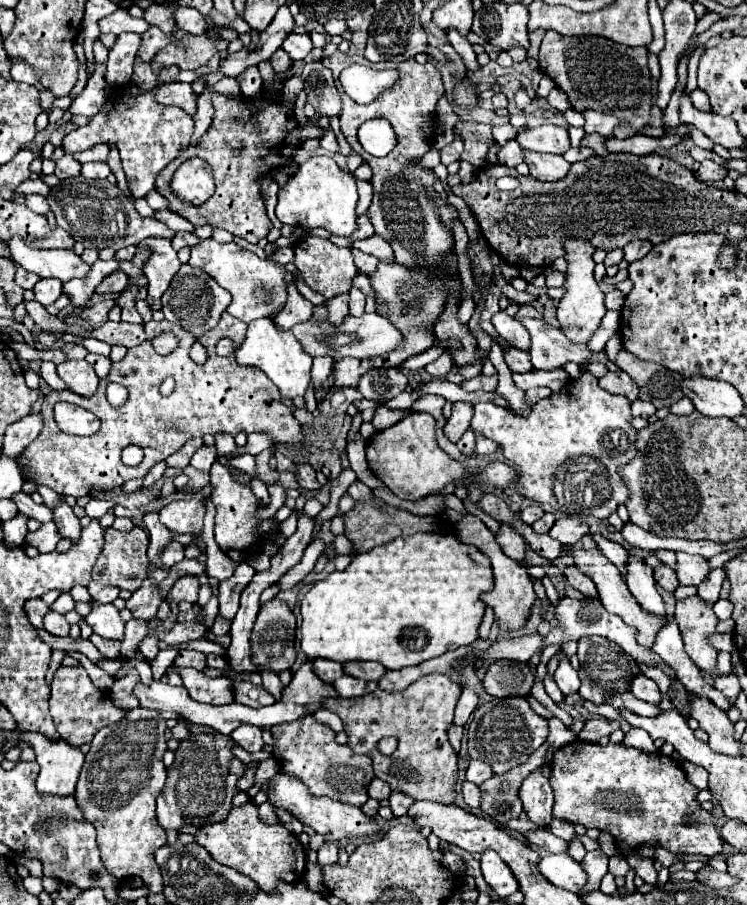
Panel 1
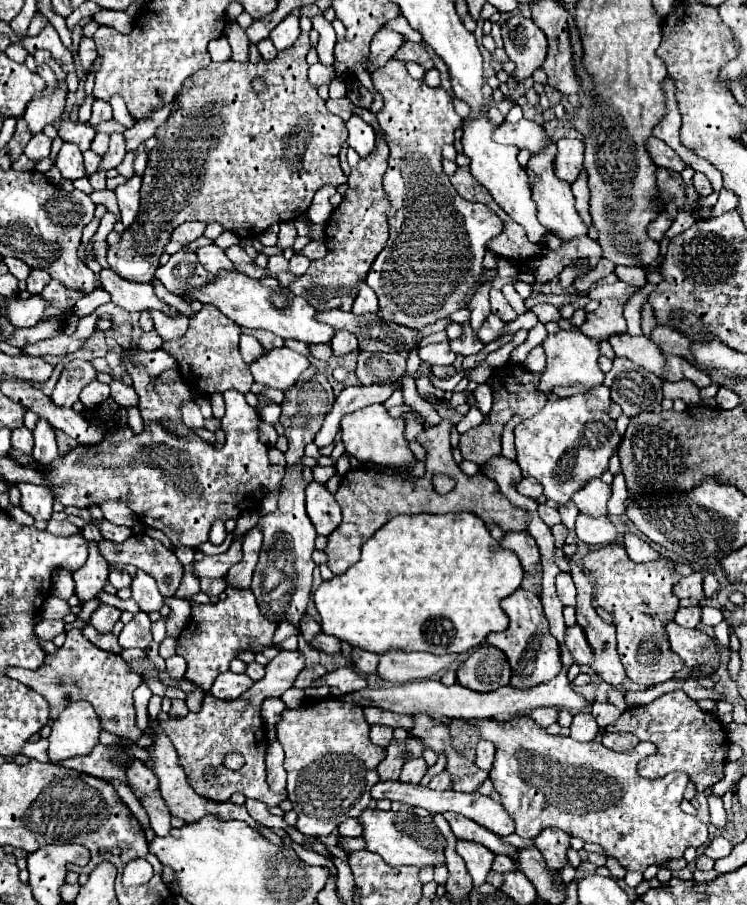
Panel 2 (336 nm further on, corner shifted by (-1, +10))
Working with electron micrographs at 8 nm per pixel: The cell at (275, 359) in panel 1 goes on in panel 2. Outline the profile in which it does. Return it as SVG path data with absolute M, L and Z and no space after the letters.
M280 347L262 355L250 365L250 371L256 383L286 391L308 367L310 361L306 355L300 355L288 347Z

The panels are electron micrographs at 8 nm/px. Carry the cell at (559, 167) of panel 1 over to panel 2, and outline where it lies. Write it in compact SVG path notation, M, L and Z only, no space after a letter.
M520 119L518 123L508 123L504 121L496 131L494 131L494 141L514 145L518 149L528 149L532 155L538 153L550 139L544 131L544 127L536 125L534 121Z

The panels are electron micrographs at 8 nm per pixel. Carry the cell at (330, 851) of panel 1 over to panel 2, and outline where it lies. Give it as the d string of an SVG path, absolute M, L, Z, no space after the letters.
M346 819L338 825L338 833L342 837L362 837L362 823L358 819Z

